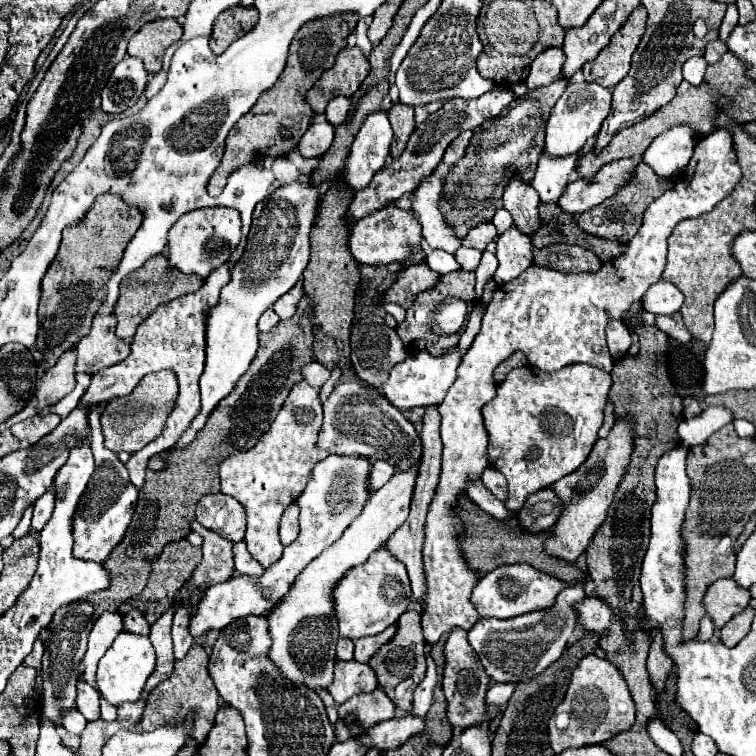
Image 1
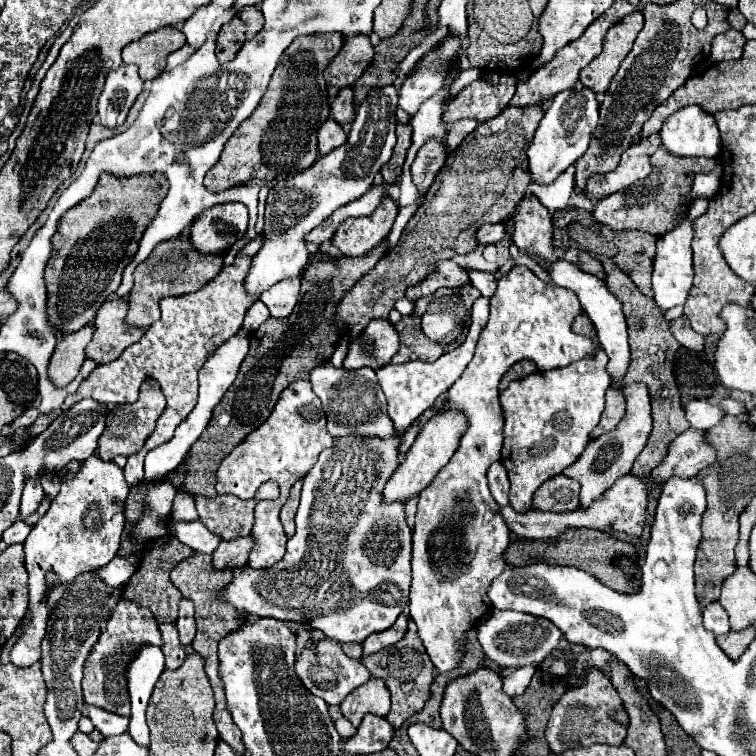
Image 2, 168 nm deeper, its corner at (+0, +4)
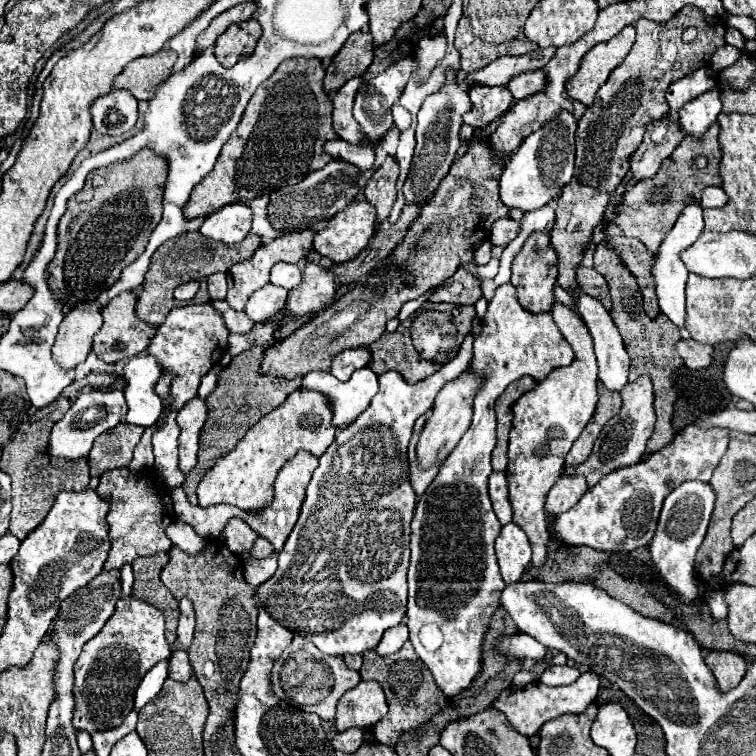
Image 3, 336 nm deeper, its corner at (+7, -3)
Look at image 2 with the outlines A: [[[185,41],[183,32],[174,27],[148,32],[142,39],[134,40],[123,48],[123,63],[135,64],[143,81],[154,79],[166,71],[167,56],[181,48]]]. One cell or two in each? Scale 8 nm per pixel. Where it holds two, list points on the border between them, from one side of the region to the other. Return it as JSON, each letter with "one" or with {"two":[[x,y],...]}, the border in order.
{"A":"one"}

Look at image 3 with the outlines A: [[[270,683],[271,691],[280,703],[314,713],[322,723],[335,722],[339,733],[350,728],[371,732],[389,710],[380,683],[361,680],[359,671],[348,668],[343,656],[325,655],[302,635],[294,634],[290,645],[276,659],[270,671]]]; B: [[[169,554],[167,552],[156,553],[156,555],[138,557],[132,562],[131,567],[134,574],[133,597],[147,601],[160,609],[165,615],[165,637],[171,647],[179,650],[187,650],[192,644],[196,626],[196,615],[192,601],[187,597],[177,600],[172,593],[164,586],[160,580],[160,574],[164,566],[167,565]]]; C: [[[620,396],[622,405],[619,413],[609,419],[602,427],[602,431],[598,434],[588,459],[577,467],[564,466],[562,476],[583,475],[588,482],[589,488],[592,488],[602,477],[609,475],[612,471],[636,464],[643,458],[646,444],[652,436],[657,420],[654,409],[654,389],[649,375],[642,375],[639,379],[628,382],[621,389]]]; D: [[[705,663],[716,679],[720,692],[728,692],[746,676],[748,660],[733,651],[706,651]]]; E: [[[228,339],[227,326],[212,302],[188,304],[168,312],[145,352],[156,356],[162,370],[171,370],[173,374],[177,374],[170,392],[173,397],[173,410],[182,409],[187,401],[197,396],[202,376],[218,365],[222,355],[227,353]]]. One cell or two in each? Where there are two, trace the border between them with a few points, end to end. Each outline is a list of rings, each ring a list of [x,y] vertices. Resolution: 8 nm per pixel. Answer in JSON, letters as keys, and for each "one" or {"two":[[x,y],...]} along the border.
{"A":{"two":[[360,679],[337,701],[335,721]]},"B":{"two":[[179,600],[177,623],[175,645]]},"C":"one","D":"one","E":"one"}

